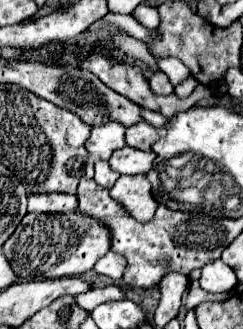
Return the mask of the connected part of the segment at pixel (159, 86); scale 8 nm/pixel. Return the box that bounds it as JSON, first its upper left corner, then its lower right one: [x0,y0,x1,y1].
[149,72,173,96]

